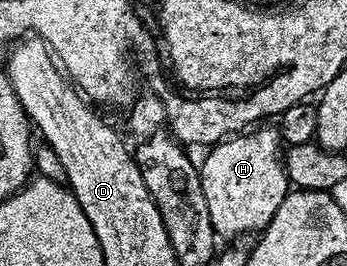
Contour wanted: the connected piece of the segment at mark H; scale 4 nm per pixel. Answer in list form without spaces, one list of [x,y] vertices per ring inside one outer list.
[[[271,125],[236,134],[214,144],[208,150],[211,152],[204,157],[203,164],[198,164],[202,192],[209,205],[209,217],[216,236],[262,232],[289,194],[287,170],[283,168],[284,152],[281,147],[279,151],[280,132],[274,126],[267,126]]]

